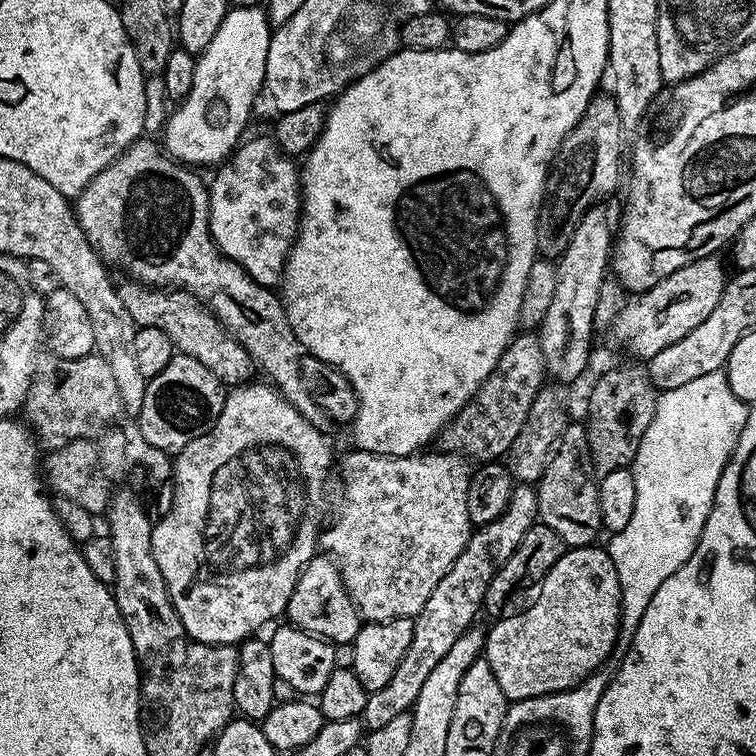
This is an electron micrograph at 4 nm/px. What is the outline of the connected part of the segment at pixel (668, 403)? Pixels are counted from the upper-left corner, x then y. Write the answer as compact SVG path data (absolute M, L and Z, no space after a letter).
M685 386L669 388L657 399L654 418L646 434L642 434L638 454L630 465L630 482L636 488L636 501L627 513L622 527L616 530L621 532L614 533L612 541L606 544L618 574L618 582L621 584L621 645L631 644L632 635L638 630L638 622L642 622L642 614L646 614L650 598L654 598L654 590L658 590L658 586L662 586L662 582L666 582L666 578L670 578L670 574L674 574L674 570L678 570L678 566L682 566L688 561L690 554L694 554L702 530L706 526L706 518L716 502L716 487L720 476L744 432L748 409L747 403L716 404L716 412L712 412L712 404L708 404L708 400L704 400L704 408L700 408L696 392L688 396L688 388Z

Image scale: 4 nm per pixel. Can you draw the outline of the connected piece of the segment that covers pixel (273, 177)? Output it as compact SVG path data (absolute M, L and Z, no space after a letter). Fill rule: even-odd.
M260 136L257 140L245 139L237 147L236 151L219 165L216 177L210 180L210 203L212 206L212 236L216 239L216 245L220 247L221 252L228 256L234 262L238 262L256 282L264 288L275 289L284 279L284 268L288 265L289 253L296 245L297 237L301 232L302 221L302 172L298 167L297 161L291 156L287 156L283 150L276 145L275 139Z

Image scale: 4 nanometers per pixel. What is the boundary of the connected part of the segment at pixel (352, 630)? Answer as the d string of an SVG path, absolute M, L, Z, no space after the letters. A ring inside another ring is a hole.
M317 554L300 572L298 582L290 594L286 620L293 628L301 628L333 643L352 643L361 626L360 612L354 606L342 582L340 566L328 554Z

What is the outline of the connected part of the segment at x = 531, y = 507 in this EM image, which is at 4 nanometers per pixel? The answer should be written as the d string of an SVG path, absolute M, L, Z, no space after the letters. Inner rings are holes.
M515 483L501 516L473 531L462 554L454 560L454 566L442 576L422 610L413 617L414 634L398 669L394 670L394 675L386 686L368 695L362 717L367 731L386 726L391 719L405 715L413 707L431 670L444 658L459 636L475 623L474 618L483 607L486 589L493 574L505 564L506 558L514 554L514 550L525 538L526 531L538 521L535 487L531 484Z

